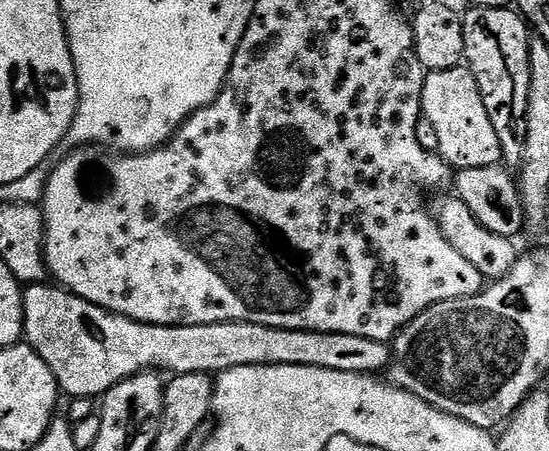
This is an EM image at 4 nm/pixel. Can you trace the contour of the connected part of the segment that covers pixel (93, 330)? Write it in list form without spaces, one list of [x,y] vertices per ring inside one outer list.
[[[49,282],[40,284],[31,284],[24,289],[23,303],[25,306],[25,326],[23,329],[24,339],[47,362],[51,374],[55,374],[57,387],[62,393],[69,396],[98,396],[104,397],[118,384],[122,384],[127,378],[139,374],[142,370],[160,370],[162,373],[176,374],[195,374],[204,372],[206,374],[216,374],[226,372],[235,366],[259,366],[260,364],[270,364],[271,366],[319,366],[323,370],[343,370],[351,374],[381,374],[381,371],[388,369],[391,364],[391,348],[384,340],[372,340],[371,338],[359,338],[359,334],[335,334],[334,332],[312,332],[311,330],[287,330],[286,328],[268,328],[255,322],[239,322],[238,320],[228,320],[227,322],[215,322],[214,324],[176,324],[173,328],[166,324],[144,324],[138,320],[128,320],[126,316],[114,316],[105,308],[95,306],[83,298],[79,298],[73,292],[66,292],[60,286],[54,286]]]

